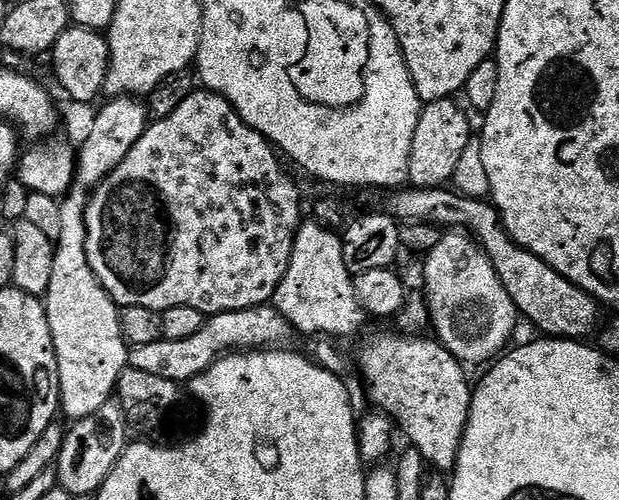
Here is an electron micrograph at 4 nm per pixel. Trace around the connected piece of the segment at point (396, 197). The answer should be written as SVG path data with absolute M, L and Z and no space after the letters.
M444 187L396 189L389 195L392 196L388 199L386 211L393 219L404 223L429 223L441 229L459 229L475 239L484 248L484 255L490 265L494 265L494 273L498 273L498 281L502 281L506 293L510 293L510 301L514 301L517 312L523 318L525 315L540 330L537 332L541 336L584 341L592 330L595 332L601 326L600 302L562 277L562 273L546 265L546 261L538 258L533 251L517 245L509 237L504 222L500 220L500 212L491 202Z

